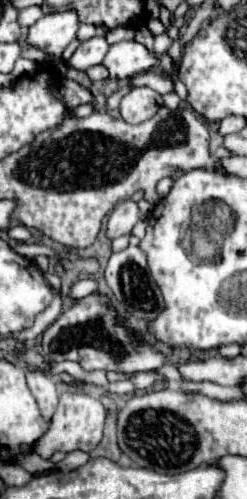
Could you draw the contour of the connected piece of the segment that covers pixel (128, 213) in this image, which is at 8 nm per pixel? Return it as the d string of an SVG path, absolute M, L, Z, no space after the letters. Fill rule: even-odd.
M125 200L119 202L113 210L113 214L109 216L107 222L107 236L109 238L117 238L117 236L129 236L135 222L139 220L139 206L135 200Z

